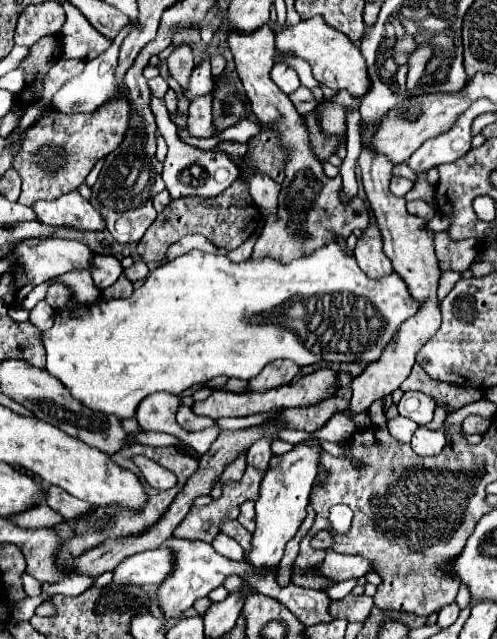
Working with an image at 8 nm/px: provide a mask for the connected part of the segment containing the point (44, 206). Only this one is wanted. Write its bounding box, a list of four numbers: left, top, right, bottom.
[31,190,105,230]

